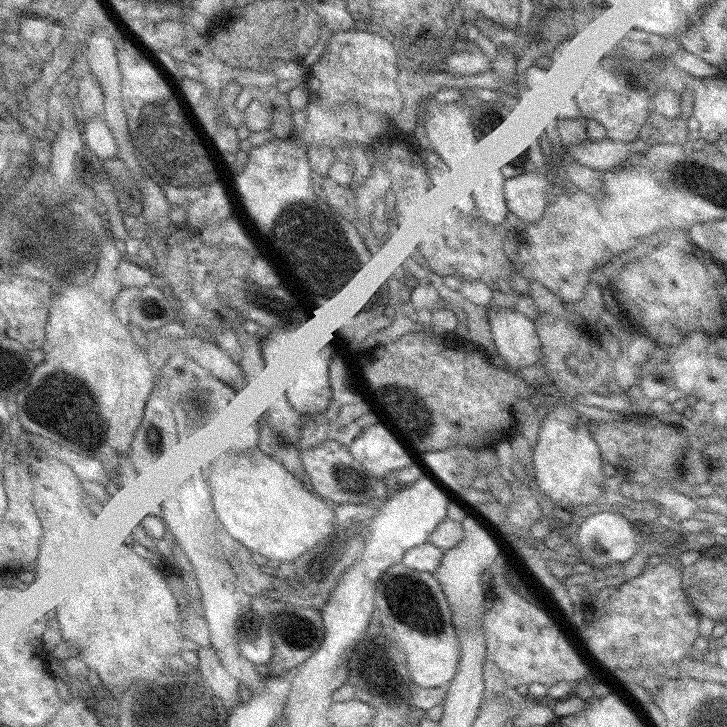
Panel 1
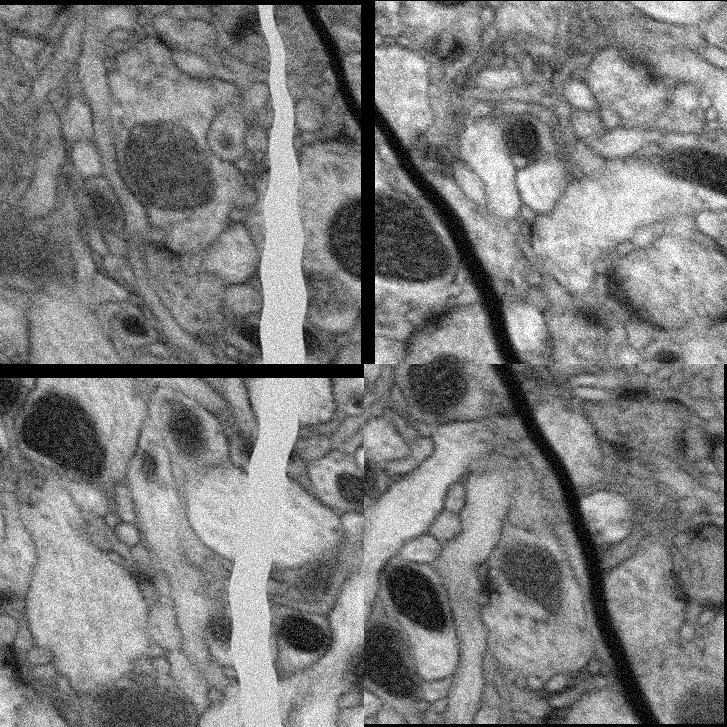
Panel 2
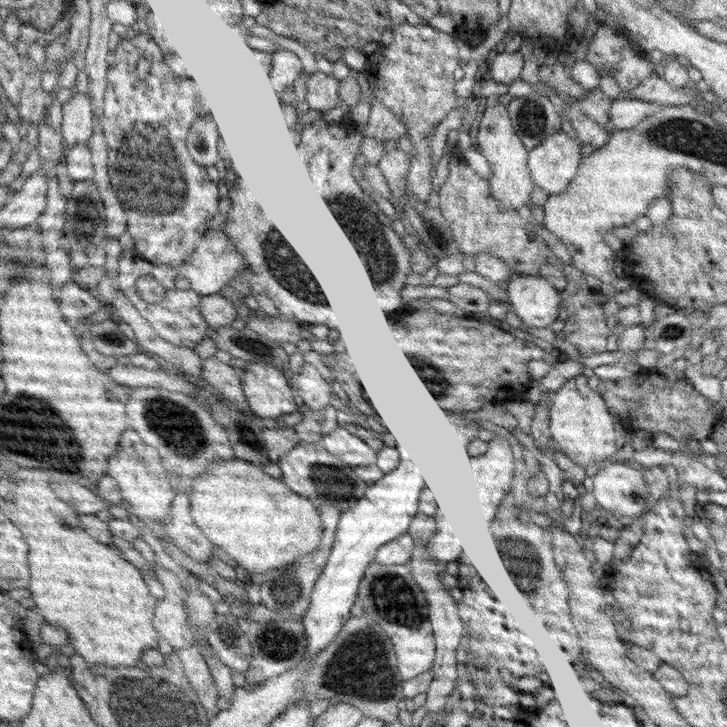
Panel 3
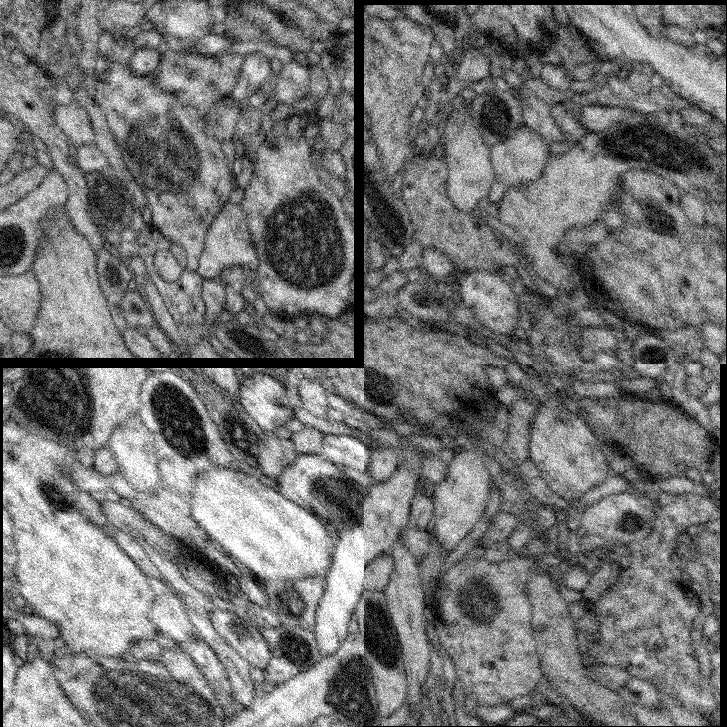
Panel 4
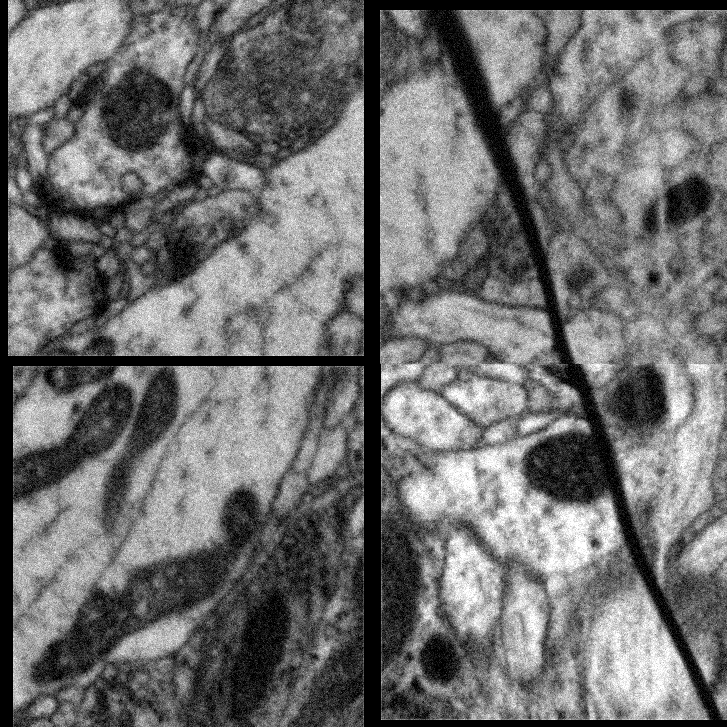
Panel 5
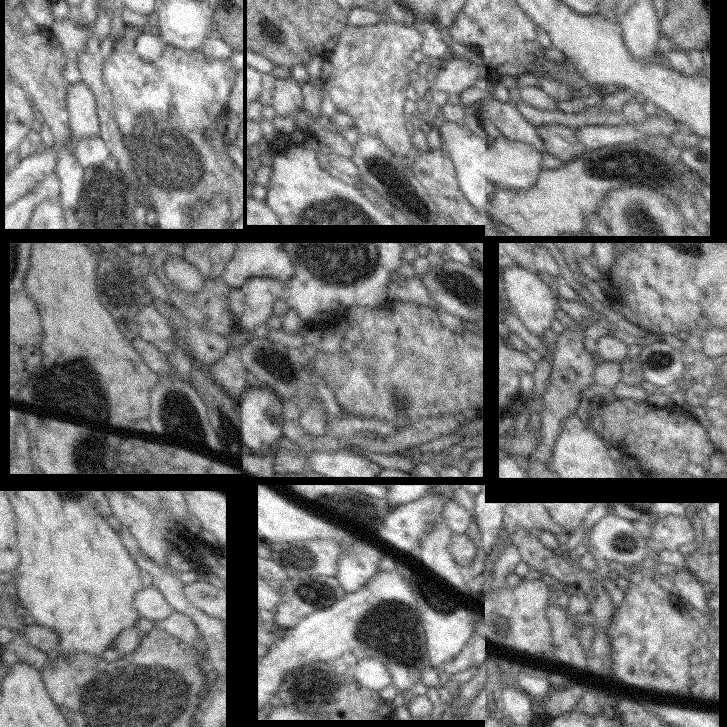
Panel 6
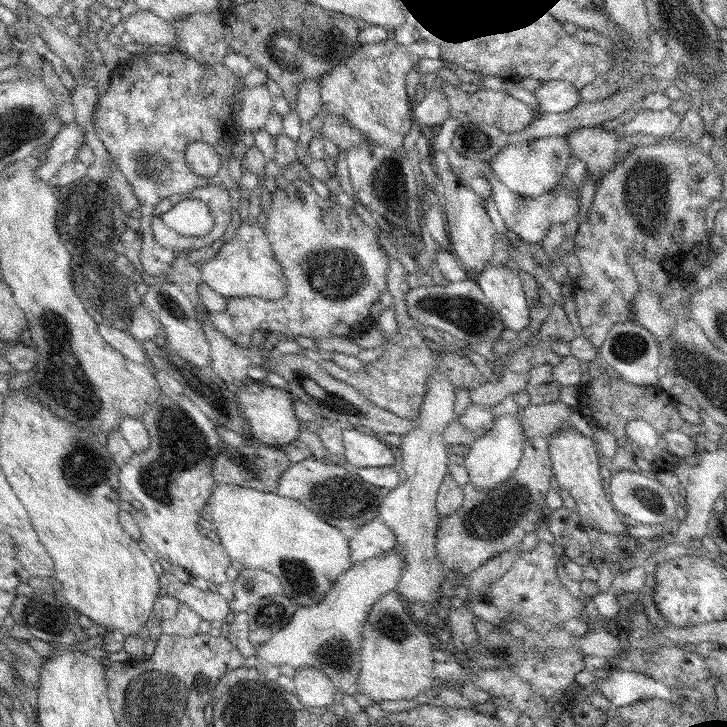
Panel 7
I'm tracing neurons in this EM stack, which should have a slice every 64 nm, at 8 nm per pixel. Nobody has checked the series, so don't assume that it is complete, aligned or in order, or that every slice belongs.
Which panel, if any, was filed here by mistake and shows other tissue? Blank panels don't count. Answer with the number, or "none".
5

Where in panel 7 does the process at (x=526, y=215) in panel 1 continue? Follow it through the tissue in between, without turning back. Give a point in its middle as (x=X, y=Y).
(x=534, y=168)

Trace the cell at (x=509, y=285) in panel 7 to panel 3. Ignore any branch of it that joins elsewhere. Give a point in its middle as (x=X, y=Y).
(x=534, y=302)

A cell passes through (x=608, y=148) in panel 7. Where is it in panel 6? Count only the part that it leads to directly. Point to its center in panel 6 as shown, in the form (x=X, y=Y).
(x=561, y=144)

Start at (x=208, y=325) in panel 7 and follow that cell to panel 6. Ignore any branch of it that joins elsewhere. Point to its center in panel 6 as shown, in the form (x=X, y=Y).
(x=229, y=373)

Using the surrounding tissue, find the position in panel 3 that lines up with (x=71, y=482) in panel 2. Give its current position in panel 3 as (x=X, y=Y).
(x=52, y=483)

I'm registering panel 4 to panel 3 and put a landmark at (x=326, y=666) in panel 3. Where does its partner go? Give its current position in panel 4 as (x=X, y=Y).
(x=331, y=684)

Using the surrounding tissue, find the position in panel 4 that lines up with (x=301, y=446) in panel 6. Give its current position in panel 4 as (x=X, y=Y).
(x=312, y=428)

